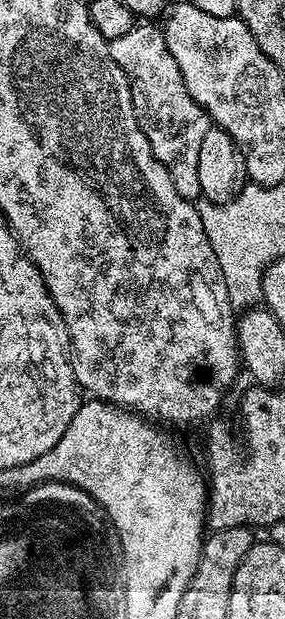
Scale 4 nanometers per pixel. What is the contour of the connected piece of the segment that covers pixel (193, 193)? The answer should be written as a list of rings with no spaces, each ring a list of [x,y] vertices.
[[[148,21],[137,22],[135,27],[130,29],[130,33],[122,37],[111,40],[108,48],[110,57],[126,73],[128,84],[130,85],[130,97],[134,101],[134,117],[138,117],[138,125],[142,133],[146,133],[146,141],[150,141],[150,149],[162,165],[170,173],[170,179],[174,181],[174,189],[182,193],[182,197],[196,201],[201,198],[200,186],[198,185],[198,152],[202,150],[202,140],[206,138],[206,133],[210,126],[207,113],[190,97],[190,89],[186,89],[186,81],[182,81],[182,69],[178,69],[178,61],[174,61],[174,53],[166,45],[166,37],[159,26]]]

